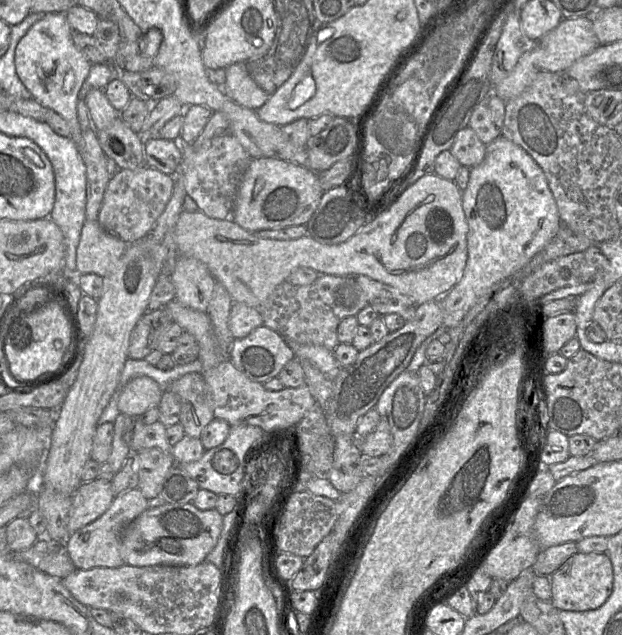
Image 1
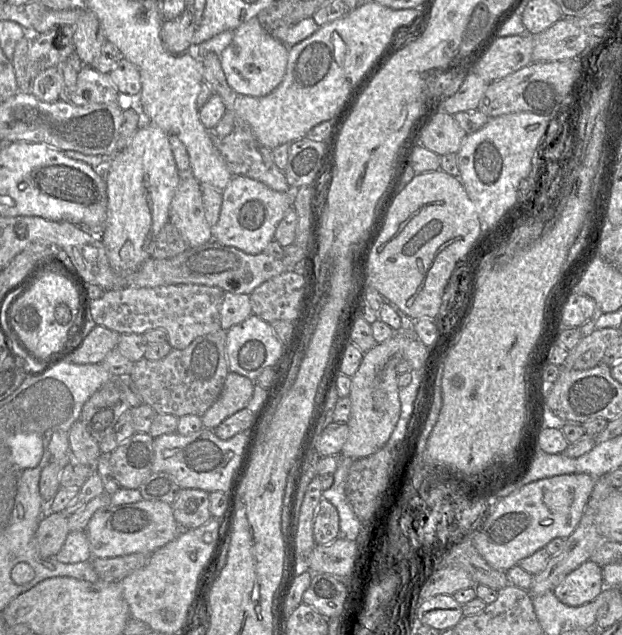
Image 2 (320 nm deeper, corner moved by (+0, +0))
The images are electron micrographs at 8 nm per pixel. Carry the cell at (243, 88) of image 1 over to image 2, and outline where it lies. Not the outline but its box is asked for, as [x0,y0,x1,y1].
[220,17,289,97]

